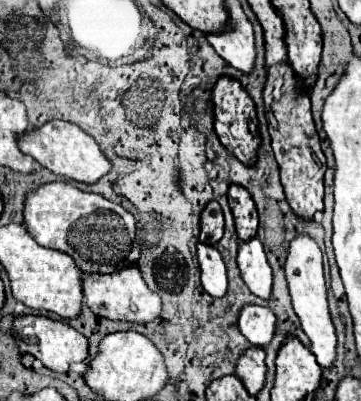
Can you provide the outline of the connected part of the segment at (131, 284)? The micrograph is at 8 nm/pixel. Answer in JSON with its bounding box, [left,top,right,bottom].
[84,267,160,323]

